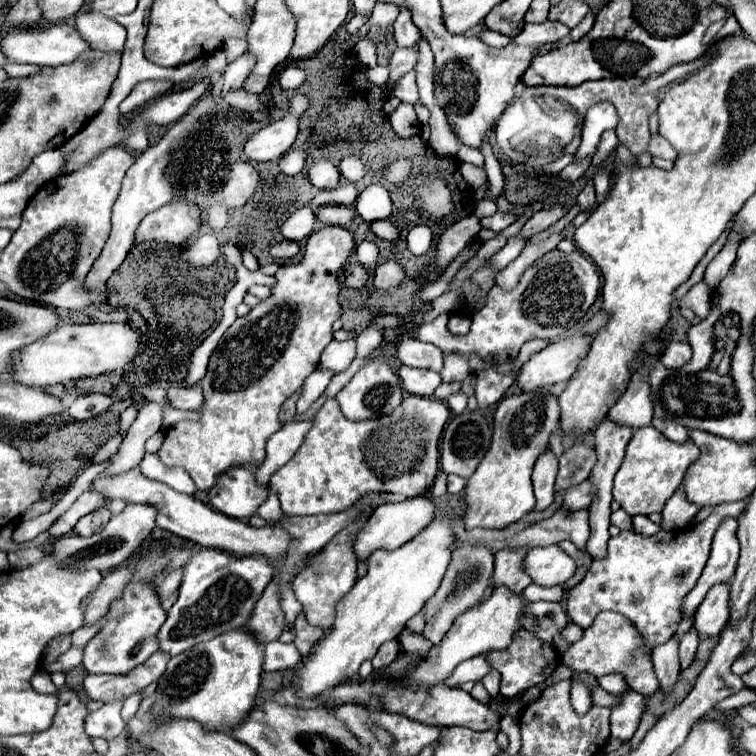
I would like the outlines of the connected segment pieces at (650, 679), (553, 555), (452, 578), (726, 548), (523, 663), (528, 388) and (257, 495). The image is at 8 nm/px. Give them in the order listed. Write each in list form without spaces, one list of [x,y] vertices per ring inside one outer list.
[[[600,612],[592,626],[584,630],[584,636],[578,642],[570,644],[568,650],[562,654],[562,664],[570,666],[576,672],[594,674],[596,678],[606,674],[622,674],[630,690],[648,696],[660,688],[650,654],[652,650],[646,648],[642,634],[628,618],[616,612]]]
[[[556,544],[546,548],[532,548],[524,558],[524,572],[538,586],[564,584],[572,578],[574,570],[574,560]]]
[[[458,548],[458,550],[454,550],[438,592],[424,606],[426,628],[424,628],[422,636],[428,638],[430,642],[438,644],[444,638],[444,634],[448,632],[448,628],[452,626],[452,622],[482,598],[484,590],[490,584],[492,568],[494,568],[494,556],[492,556],[492,552],[488,552],[488,548]]]
[[[724,518],[722,524],[718,526],[714,540],[712,540],[712,552],[710,552],[710,558],[706,562],[706,568],[704,568],[698,584],[684,598],[682,616],[692,614],[714,584],[728,582],[732,578],[732,574],[736,570],[738,556],[740,556],[736,528],[738,528],[738,520],[734,520],[734,518]]]
[[[520,628],[516,630],[514,638],[512,638],[512,644],[504,650],[492,650],[486,654],[486,660],[490,662],[490,666],[494,670],[500,672],[502,676],[502,682],[500,682],[500,694],[508,700],[520,696],[522,692],[526,692],[528,688],[532,686],[538,686],[542,684],[554,670],[556,666],[560,664],[560,656],[558,656],[558,650],[552,648],[552,644],[540,640],[536,634]]]
[[[572,336],[532,354],[518,372],[518,388],[522,392],[532,392],[548,388],[556,382],[566,382],[576,370],[576,364],[584,356],[584,352],[588,350],[588,344],[590,336]]]
[[[244,464],[224,472],[216,486],[216,496],[210,498],[210,504],[230,516],[230,518],[250,518],[256,514],[268,498],[268,486],[256,482],[256,470],[260,464]]]

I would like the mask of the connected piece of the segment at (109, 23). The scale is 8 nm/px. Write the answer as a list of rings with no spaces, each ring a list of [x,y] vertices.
[[[84,12],[74,18],[76,30],[92,44],[94,50],[102,52],[122,52],[126,42],[124,28],[106,16],[96,16],[96,12]]]

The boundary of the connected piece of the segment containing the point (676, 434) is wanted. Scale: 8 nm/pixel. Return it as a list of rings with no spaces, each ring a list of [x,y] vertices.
[[[654,418],[654,420],[652,420],[652,426],[654,426],[656,430],[660,430],[664,436],[668,436],[670,440],[674,440],[674,442],[680,442],[680,444],[682,444],[682,442],[690,440],[688,428],[676,424],[674,420],[660,420],[660,418]]]

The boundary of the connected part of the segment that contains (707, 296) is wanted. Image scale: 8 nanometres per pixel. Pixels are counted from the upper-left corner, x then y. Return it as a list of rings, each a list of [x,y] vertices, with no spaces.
[[[698,282],[696,286],[690,288],[690,292],[684,298],[678,300],[678,304],[692,308],[704,320],[710,312],[710,306],[712,306],[712,290],[704,282]]]

